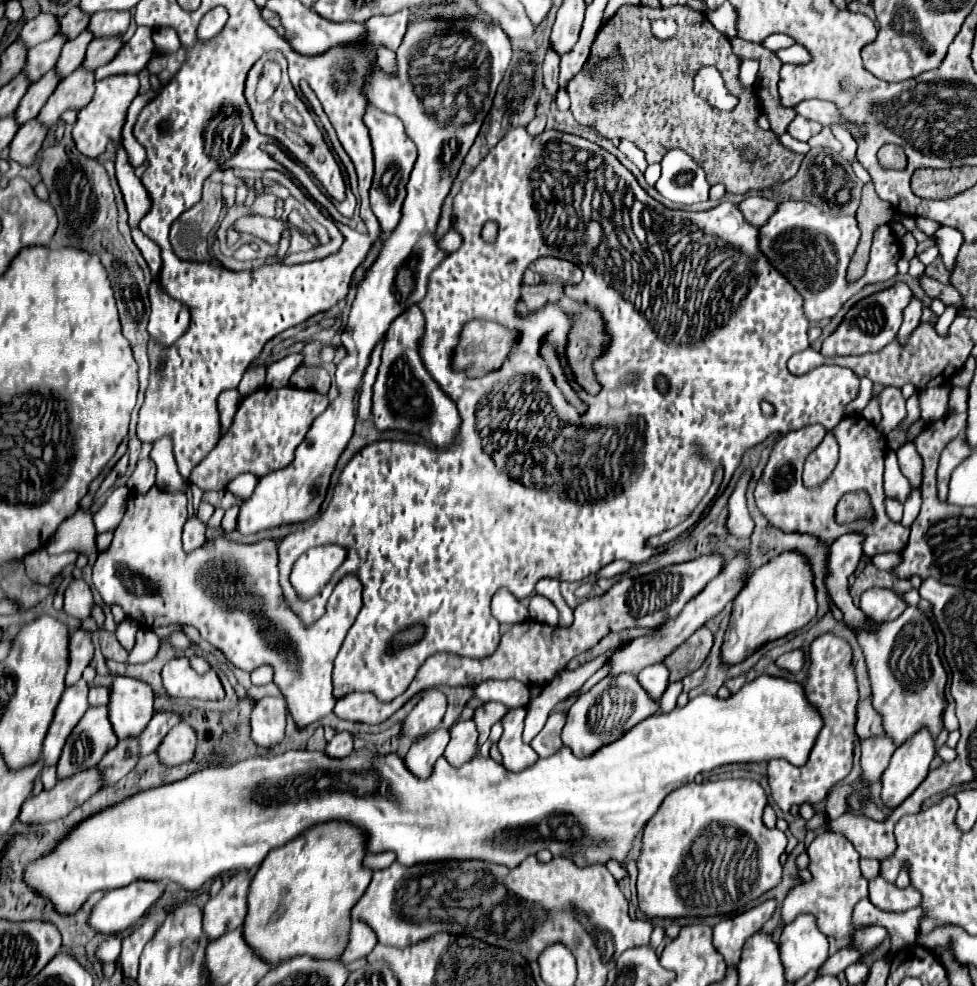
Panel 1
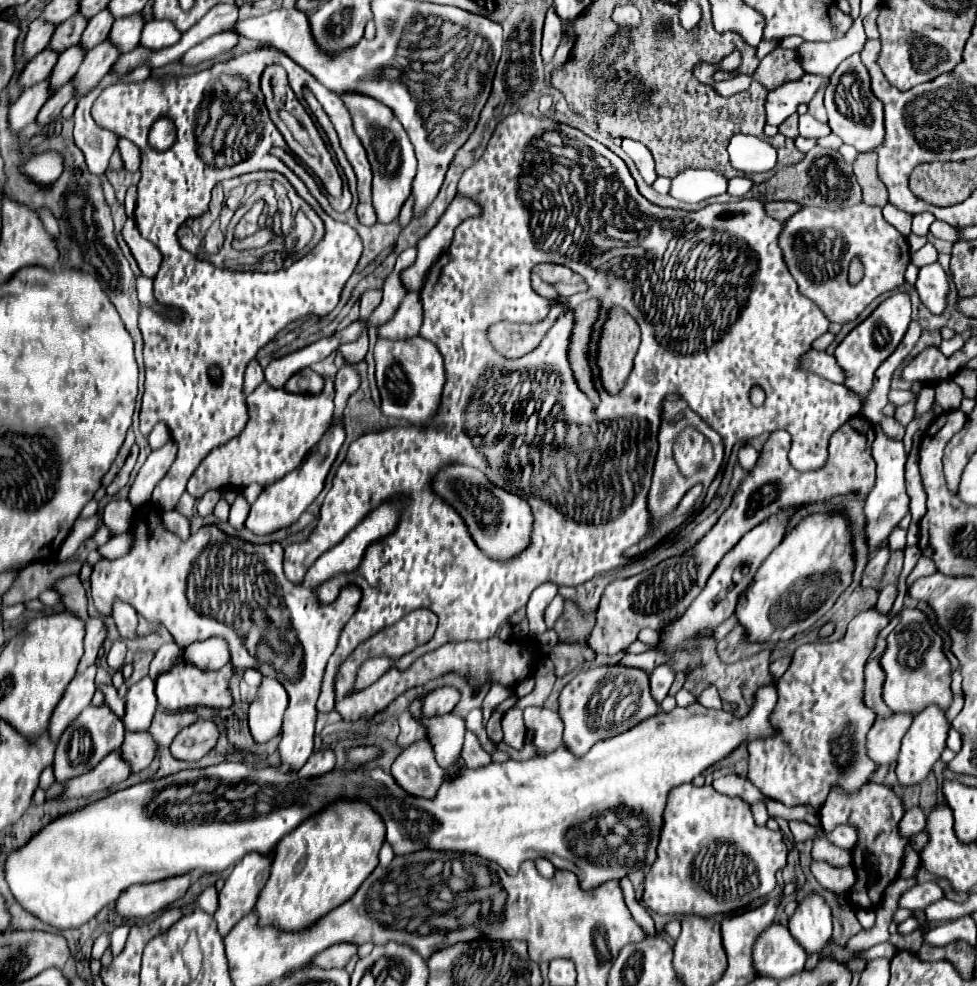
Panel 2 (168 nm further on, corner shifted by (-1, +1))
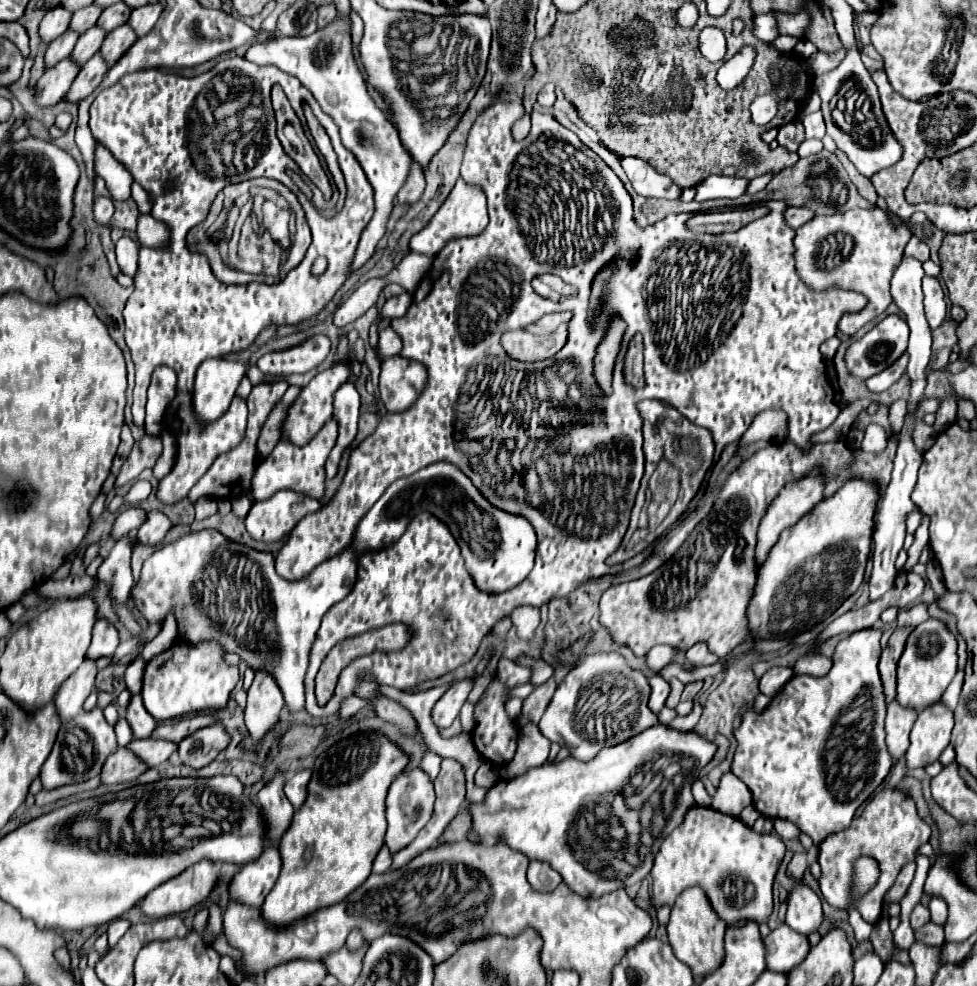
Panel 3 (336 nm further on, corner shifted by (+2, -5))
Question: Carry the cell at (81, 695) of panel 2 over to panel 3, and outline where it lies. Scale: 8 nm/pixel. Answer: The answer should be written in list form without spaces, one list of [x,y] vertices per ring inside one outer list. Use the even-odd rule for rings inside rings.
[[[84,661],[76,673],[72,673],[64,685],[58,689],[56,693],[56,707],[58,707],[58,713],[64,721],[76,717],[80,711],[82,711],[82,705],[86,701],[86,697],[92,693],[94,689],[94,677],[96,677],[98,669],[96,669],[96,663],[94,661]]]

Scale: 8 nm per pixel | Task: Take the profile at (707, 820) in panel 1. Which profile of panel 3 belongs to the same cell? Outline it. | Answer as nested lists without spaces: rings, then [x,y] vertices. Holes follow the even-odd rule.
[[[692,807],[684,823],[662,841],[660,851],[654,859],[652,867],[652,905],[660,907],[664,903],[672,905],[674,899],[688,887],[702,887],[706,895],[710,897],[710,903],[718,917],[726,921],[726,925],[734,925],[738,921],[754,921],[758,925],[768,923],[768,917],[772,913],[772,883],[776,877],[776,871],[784,857],[784,843],[780,837],[774,835],[760,835],[754,833],[750,827],[746,827],[740,819],[718,813],[710,807]]]

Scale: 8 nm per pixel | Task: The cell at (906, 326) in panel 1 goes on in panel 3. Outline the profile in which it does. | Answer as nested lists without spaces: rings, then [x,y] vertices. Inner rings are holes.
[[[904,353],[894,365],[890,365],[890,369],[884,369],[882,373],[878,373],[878,375],[866,379],[866,387],[868,387],[868,391],[872,391],[872,393],[880,393],[880,391],[888,389],[890,385],[894,385],[894,383],[902,377],[902,373],[906,371],[906,365],[908,365],[908,355]]]

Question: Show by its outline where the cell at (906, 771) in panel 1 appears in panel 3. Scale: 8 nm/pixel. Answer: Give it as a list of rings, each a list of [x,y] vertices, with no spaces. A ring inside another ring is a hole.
[[[942,703],[928,705],[916,719],[910,733],[910,749],[906,751],[908,769],[926,767],[938,761],[940,753],[950,743],[950,731],[954,727],[952,711]]]

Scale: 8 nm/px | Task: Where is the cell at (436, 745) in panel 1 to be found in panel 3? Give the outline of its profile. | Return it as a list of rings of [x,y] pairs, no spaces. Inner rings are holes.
[[[412,769],[408,773],[402,773],[398,781],[390,785],[388,797],[386,797],[386,819],[388,819],[388,831],[386,831],[386,847],[390,853],[398,853],[400,849],[408,847],[418,831],[430,821],[432,817],[432,805],[434,805],[434,785],[428,779],[428,775],[422,769]]]

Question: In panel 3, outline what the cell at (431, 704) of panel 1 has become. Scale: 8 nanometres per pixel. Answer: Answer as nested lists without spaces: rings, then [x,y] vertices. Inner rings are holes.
[[[462,679],[458,683],[454,683],[434,705],[432,709],[432,721],[438,729],[450,727],[452,721],[458,717],[468,693],[472,691],[472,681],[470,679]]]

